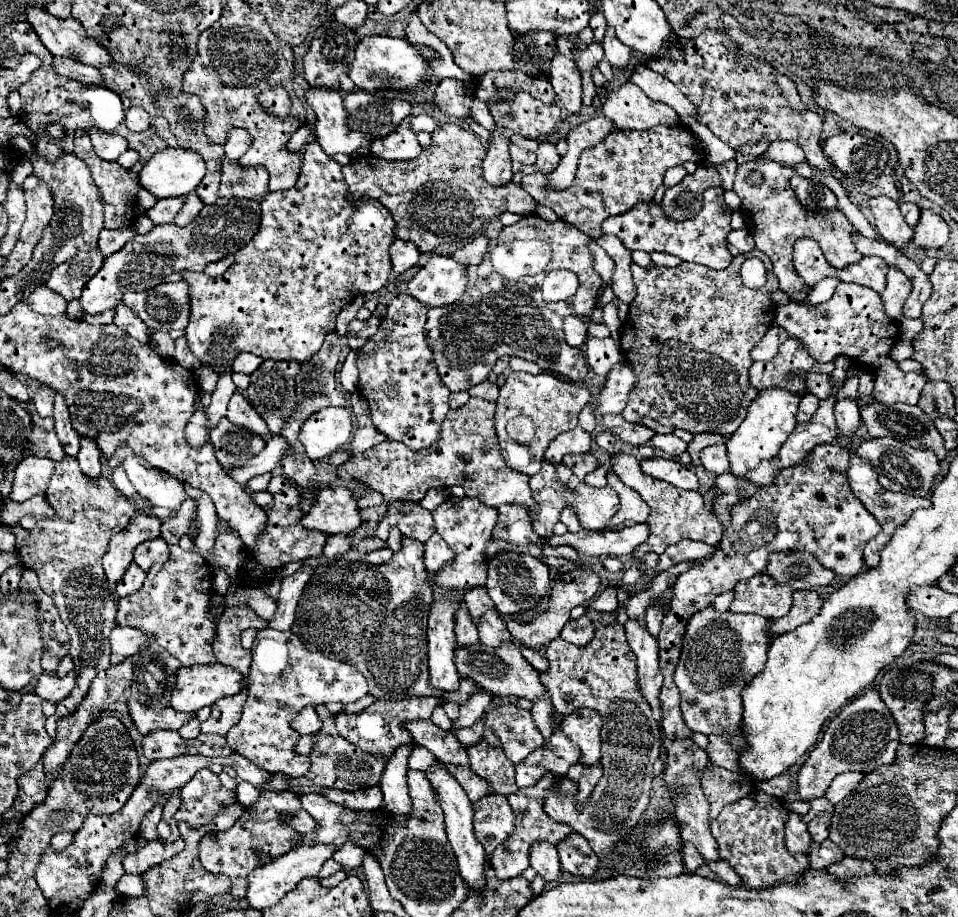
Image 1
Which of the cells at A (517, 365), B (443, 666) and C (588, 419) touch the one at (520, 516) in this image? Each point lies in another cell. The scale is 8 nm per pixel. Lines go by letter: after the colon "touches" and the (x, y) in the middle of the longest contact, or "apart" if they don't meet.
A: apart
B: touches (495, 524)
C: apart

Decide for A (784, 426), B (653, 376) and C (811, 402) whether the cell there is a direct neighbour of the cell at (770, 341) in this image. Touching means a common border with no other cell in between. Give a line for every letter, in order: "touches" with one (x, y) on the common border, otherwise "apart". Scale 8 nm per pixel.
A: apart
B: touches (759, 341)
C: apart

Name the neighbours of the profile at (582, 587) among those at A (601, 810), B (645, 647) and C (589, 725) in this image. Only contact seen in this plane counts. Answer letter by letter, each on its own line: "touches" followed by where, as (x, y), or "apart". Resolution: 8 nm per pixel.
A: touches (548, 643)
B: apart
C: apart

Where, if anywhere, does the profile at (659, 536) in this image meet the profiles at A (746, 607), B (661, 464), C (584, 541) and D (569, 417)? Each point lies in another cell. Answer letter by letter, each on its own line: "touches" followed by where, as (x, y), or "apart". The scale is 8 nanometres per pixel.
A: apart
B: touches (663, 480)
C: touches (643, 540)
D: apart

